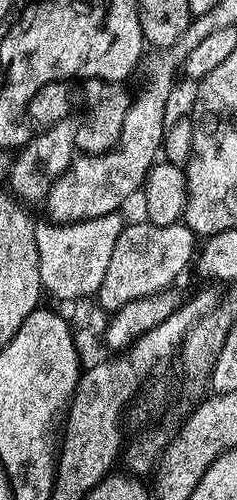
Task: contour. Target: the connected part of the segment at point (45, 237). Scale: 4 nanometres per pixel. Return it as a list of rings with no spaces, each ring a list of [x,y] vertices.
[[[119,213],[102,215],[80,223],[36,222],[35,240],[43,291],[56,295],[59,299],[69,299],[68,301],[94,296],[101,281],[105,281],[105,269],[109,269],[113,245],[117,245],[117,237],[123,232],[125,219],[121,216]]]

